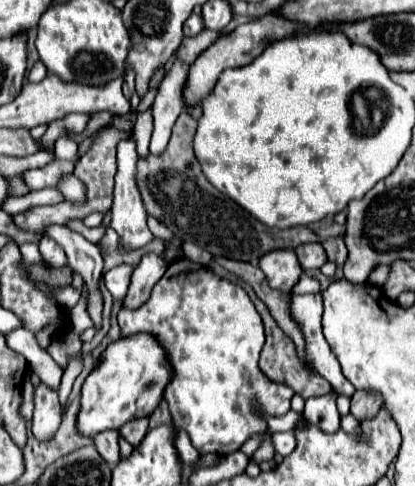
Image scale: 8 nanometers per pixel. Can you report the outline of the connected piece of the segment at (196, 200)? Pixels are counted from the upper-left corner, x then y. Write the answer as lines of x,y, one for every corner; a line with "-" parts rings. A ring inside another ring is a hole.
182,113
172,127
172,137
162,155
148,155
138,159
136,183
142,195
142,203
148,215
164,223
182,241
194,241
208,249
212,255
224,255
238,261
258,261
262,255
274,249
296,249
304,243
322,243
318,235
308,227
294,229
270,229
256,221
250,213
222,195
218,189
210,187
208,179
202,175
198,161
194,159
192,139
196,133
196,121

